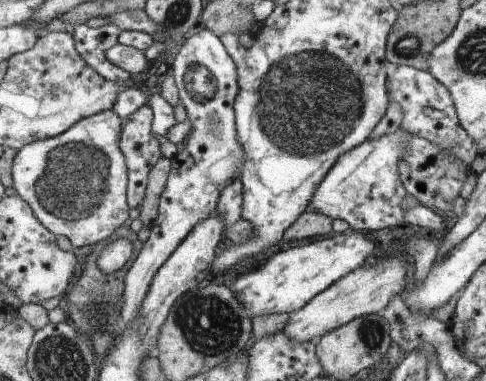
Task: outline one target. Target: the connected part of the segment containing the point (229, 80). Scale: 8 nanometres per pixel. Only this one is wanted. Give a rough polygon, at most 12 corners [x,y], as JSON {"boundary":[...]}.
{"boundary":[[199,26],[167,70],[192,131],[125,275],[125,327],[241,178],[238,66]]}

